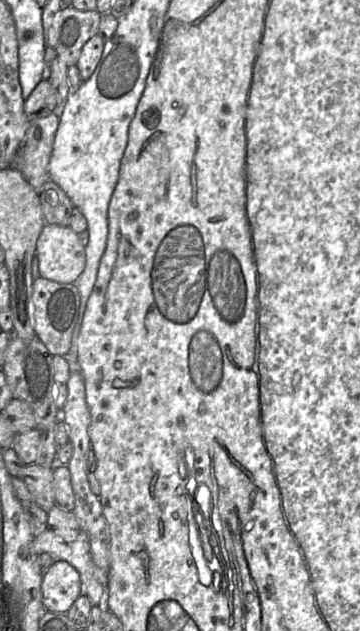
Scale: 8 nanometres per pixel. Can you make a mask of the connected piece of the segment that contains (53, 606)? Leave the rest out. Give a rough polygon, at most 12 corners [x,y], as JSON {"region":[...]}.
{"region":[[55,560],[43,574],[45,611],[67,613],[82,592],[79,572]]}

